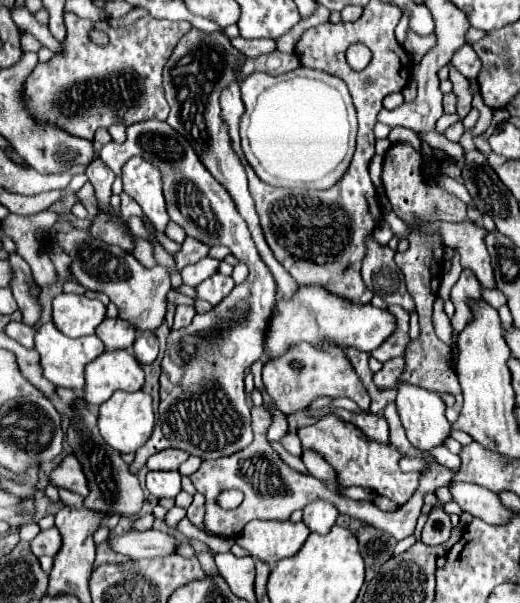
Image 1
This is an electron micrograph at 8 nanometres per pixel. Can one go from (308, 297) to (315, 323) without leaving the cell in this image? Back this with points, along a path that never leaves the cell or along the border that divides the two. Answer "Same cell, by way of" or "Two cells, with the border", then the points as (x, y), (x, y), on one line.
Same cell, by way of (303, 312)

